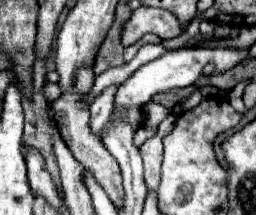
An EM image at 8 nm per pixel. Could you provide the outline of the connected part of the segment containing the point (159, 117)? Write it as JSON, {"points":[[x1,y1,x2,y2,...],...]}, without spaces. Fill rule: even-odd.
{"points":[[148,102,144,108,144,124,146,126,158,126,168,116,168,110,162,104]]}

